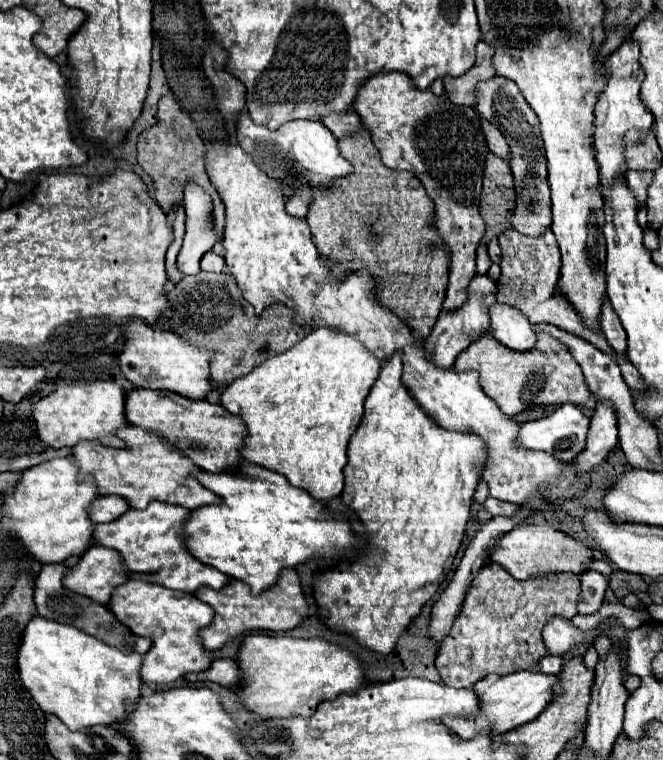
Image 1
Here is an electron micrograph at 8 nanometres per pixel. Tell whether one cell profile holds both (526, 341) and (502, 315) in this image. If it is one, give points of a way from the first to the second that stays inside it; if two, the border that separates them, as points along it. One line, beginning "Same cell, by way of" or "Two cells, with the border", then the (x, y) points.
Same cell, by way of (513, 330)

